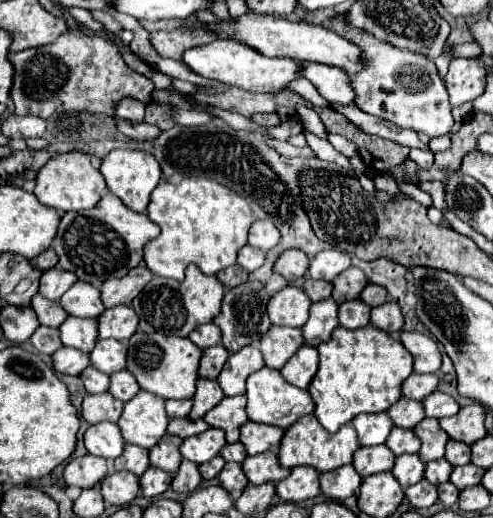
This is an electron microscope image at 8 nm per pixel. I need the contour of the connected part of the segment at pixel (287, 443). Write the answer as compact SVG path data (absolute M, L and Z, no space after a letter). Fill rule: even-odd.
M310 414L310 416L300 418L296 424L292 424L284 432L278 458L284 468L294 468L294 466L314 466L316 470L318 468L340 468L344 464L352 464L352 456L358 448L360 448L358 436L352 424L346 424L336 434L330 434L318 424L316 416Z

